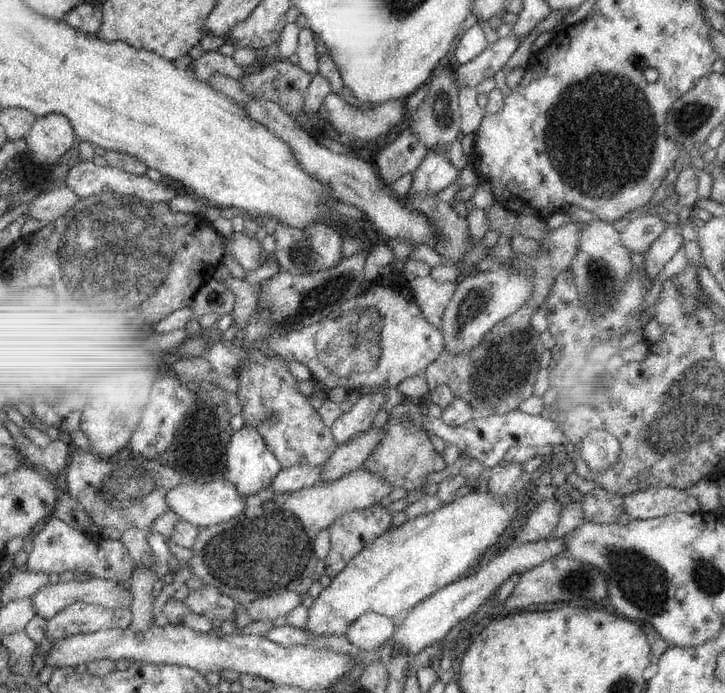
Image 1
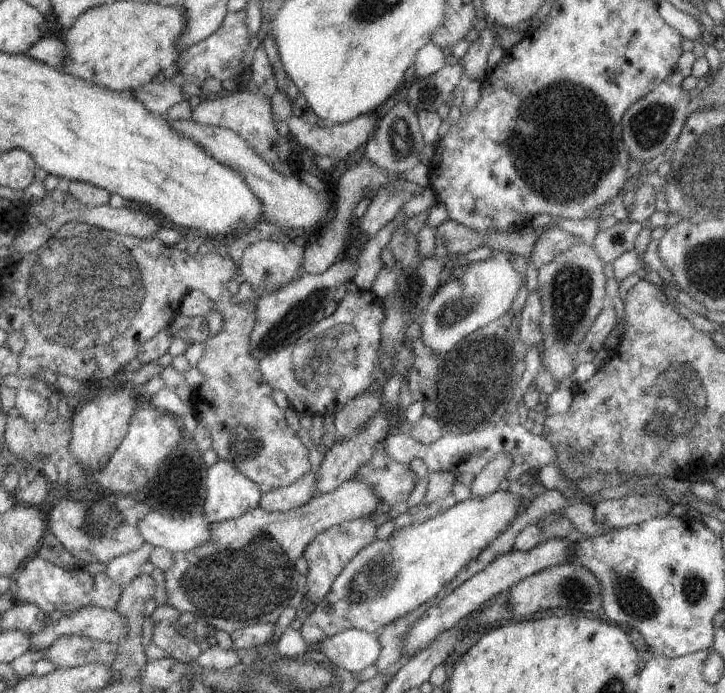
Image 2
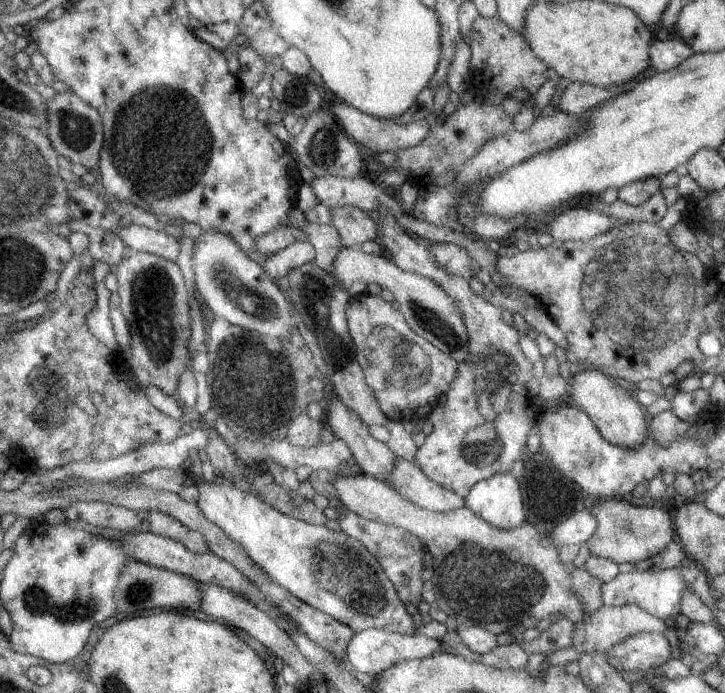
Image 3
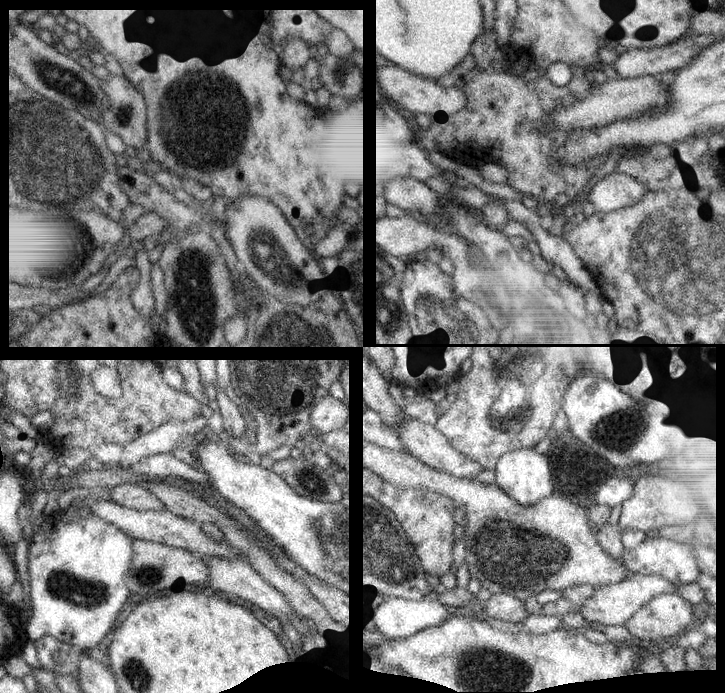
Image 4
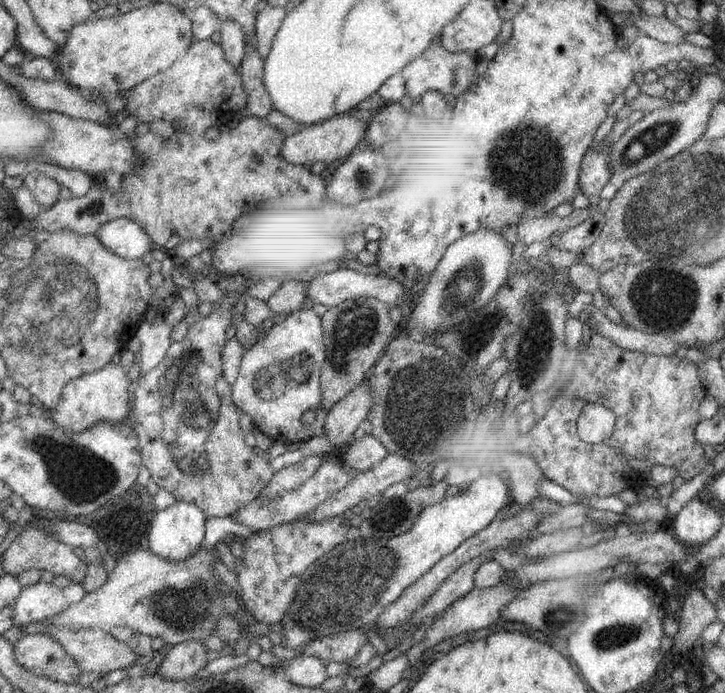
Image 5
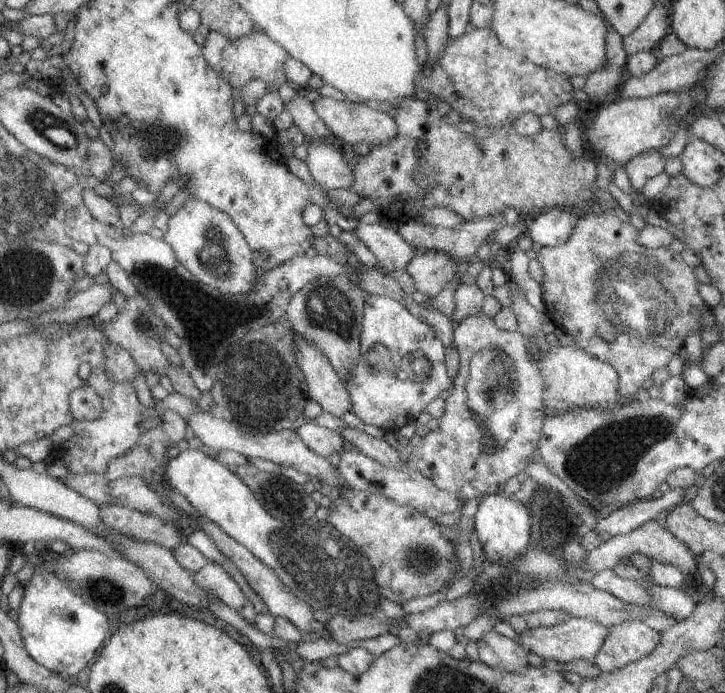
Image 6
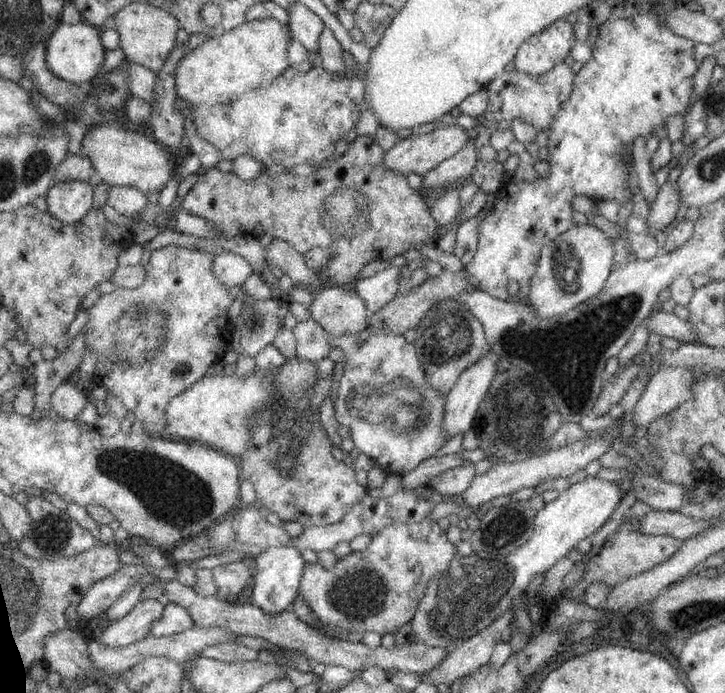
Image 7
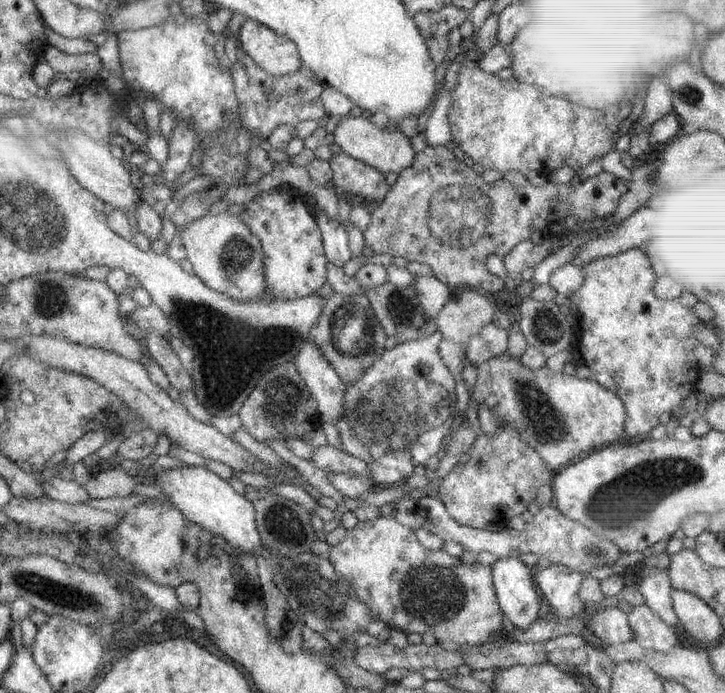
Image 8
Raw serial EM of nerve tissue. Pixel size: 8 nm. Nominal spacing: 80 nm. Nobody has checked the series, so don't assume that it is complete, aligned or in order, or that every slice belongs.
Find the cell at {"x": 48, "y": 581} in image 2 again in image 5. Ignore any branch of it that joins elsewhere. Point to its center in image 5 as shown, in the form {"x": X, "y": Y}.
{"x": 40, "y": 602}

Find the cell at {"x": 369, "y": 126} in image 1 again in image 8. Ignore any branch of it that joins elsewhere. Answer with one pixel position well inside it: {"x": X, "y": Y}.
{"x": 359, "y": 138}

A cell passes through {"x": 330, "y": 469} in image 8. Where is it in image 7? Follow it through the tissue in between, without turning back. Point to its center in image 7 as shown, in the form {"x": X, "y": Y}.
{"x": 420, "y": 478}

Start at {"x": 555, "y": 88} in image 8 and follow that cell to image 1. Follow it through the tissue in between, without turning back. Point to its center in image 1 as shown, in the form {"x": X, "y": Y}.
{"x": 159, "y": 13}

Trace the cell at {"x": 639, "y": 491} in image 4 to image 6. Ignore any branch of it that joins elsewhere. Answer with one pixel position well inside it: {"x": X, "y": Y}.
{"x": 652, "y": 539}

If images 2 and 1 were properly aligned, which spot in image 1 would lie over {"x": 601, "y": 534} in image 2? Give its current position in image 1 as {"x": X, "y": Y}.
{"x": 619, "y": 528}

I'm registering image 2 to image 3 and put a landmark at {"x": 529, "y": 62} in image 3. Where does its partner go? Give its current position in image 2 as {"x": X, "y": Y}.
{"x": 195, "y": 62}

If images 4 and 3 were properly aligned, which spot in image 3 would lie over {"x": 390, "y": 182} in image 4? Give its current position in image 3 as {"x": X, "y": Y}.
{"x": 341, "y": 217}

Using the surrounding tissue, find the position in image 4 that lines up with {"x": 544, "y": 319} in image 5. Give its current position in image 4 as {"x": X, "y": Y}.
{"x": 182, "y": 274}

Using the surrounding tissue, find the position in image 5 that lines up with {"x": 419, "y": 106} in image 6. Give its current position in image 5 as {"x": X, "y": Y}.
{"x": 268, "y": 122}

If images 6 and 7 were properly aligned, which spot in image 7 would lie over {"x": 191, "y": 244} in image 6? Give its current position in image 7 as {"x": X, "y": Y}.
{"x": 585, "y": 275}

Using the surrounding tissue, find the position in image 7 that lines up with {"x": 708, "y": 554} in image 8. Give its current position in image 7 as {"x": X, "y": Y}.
{"x": 85, "y": 543}

